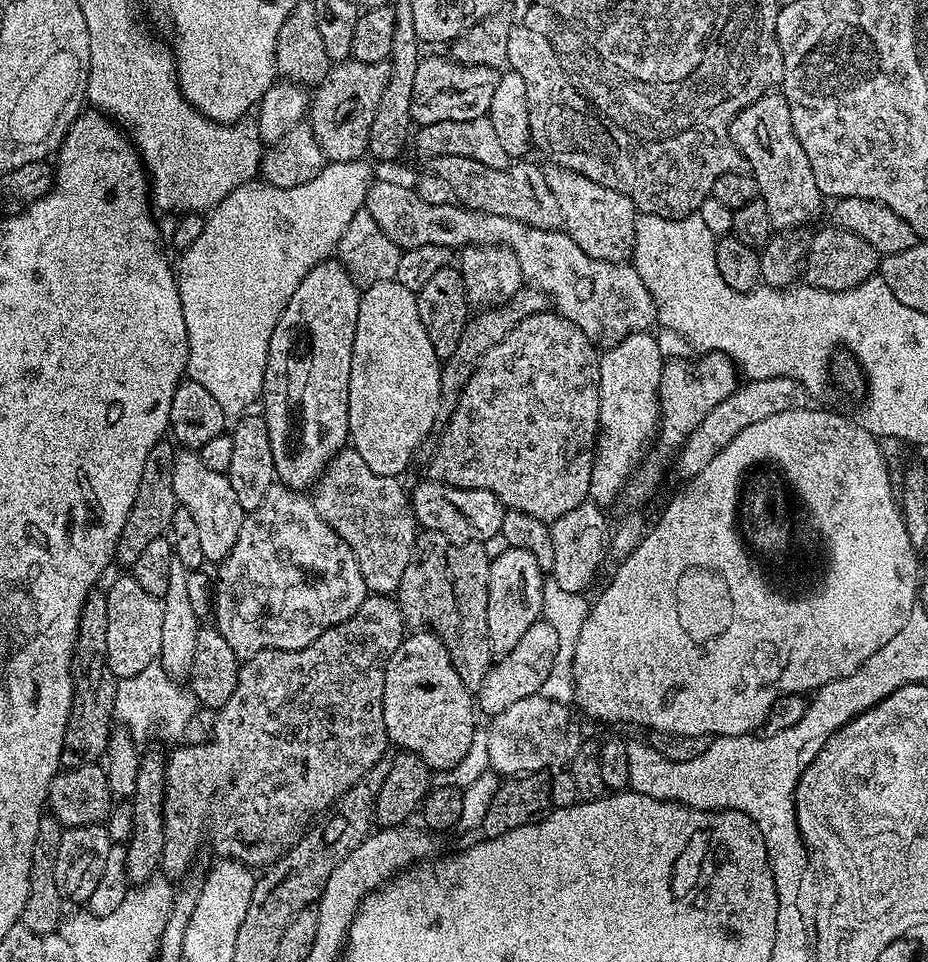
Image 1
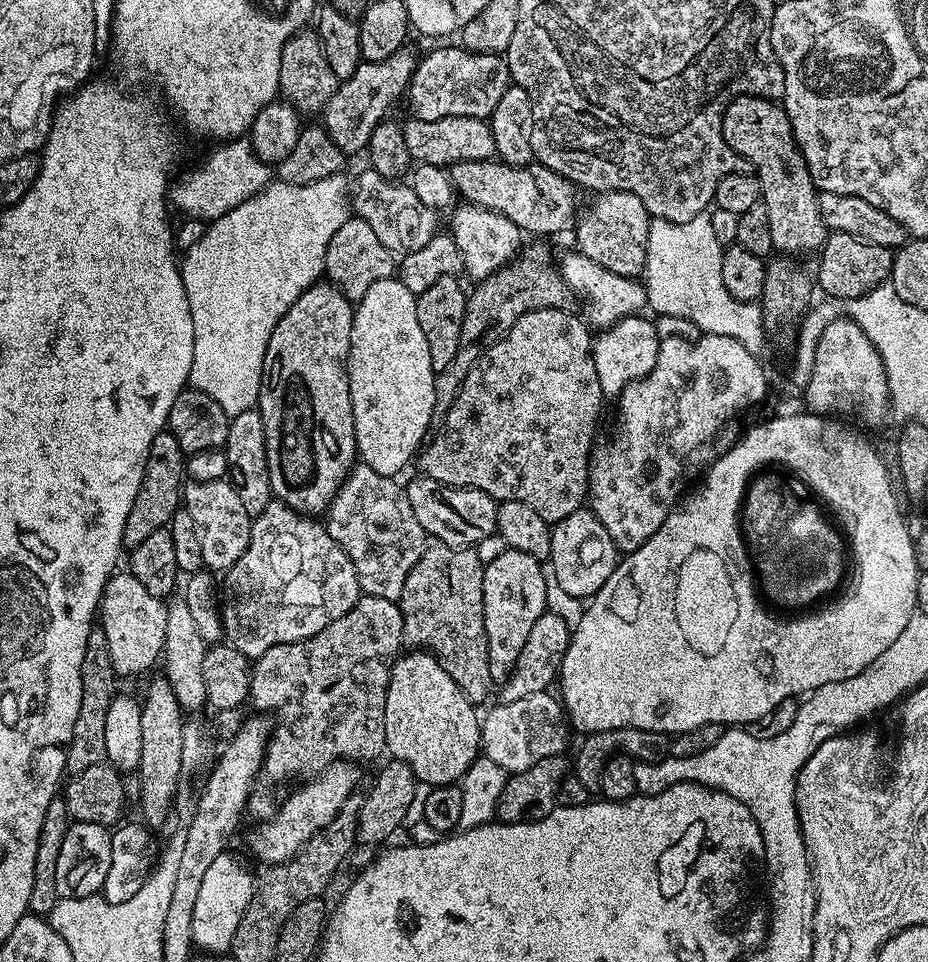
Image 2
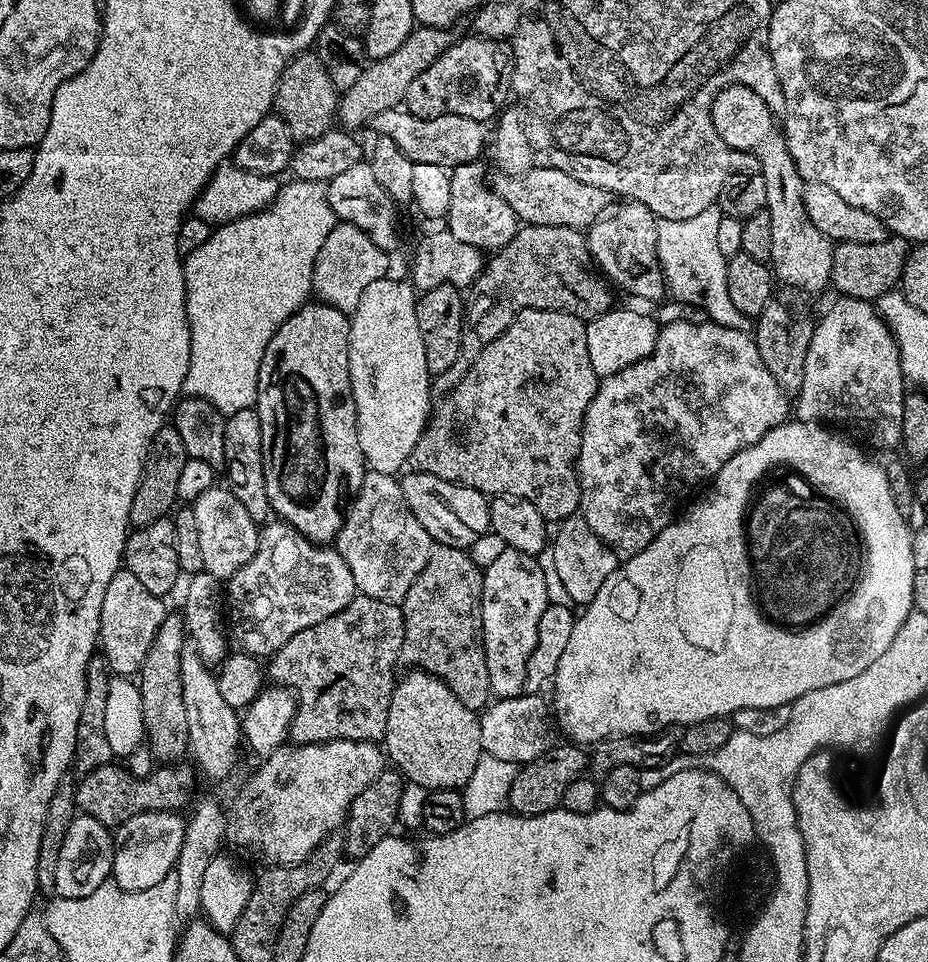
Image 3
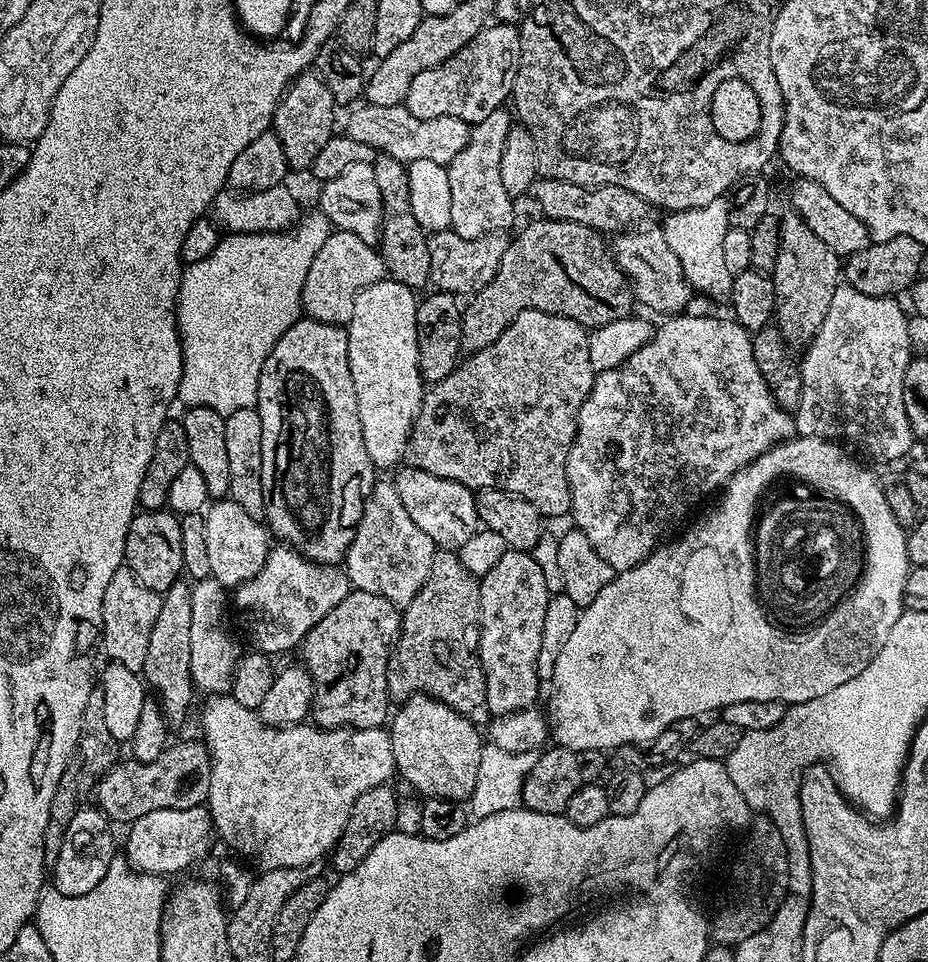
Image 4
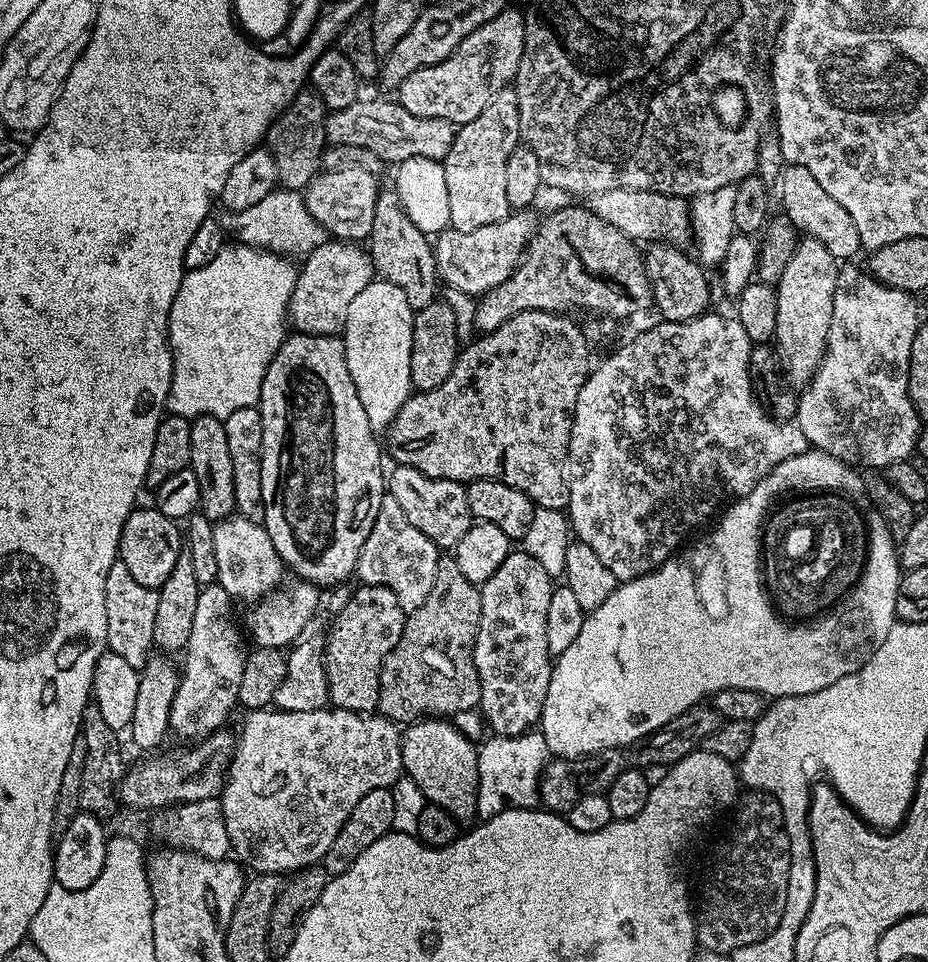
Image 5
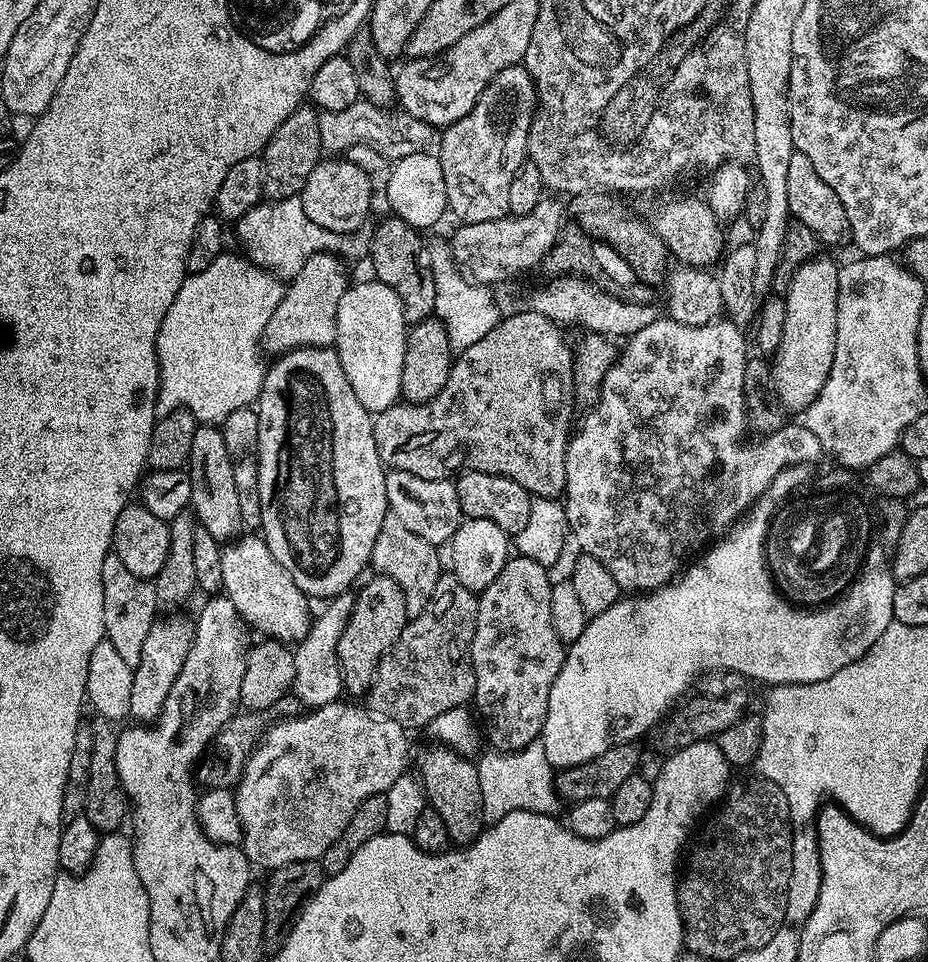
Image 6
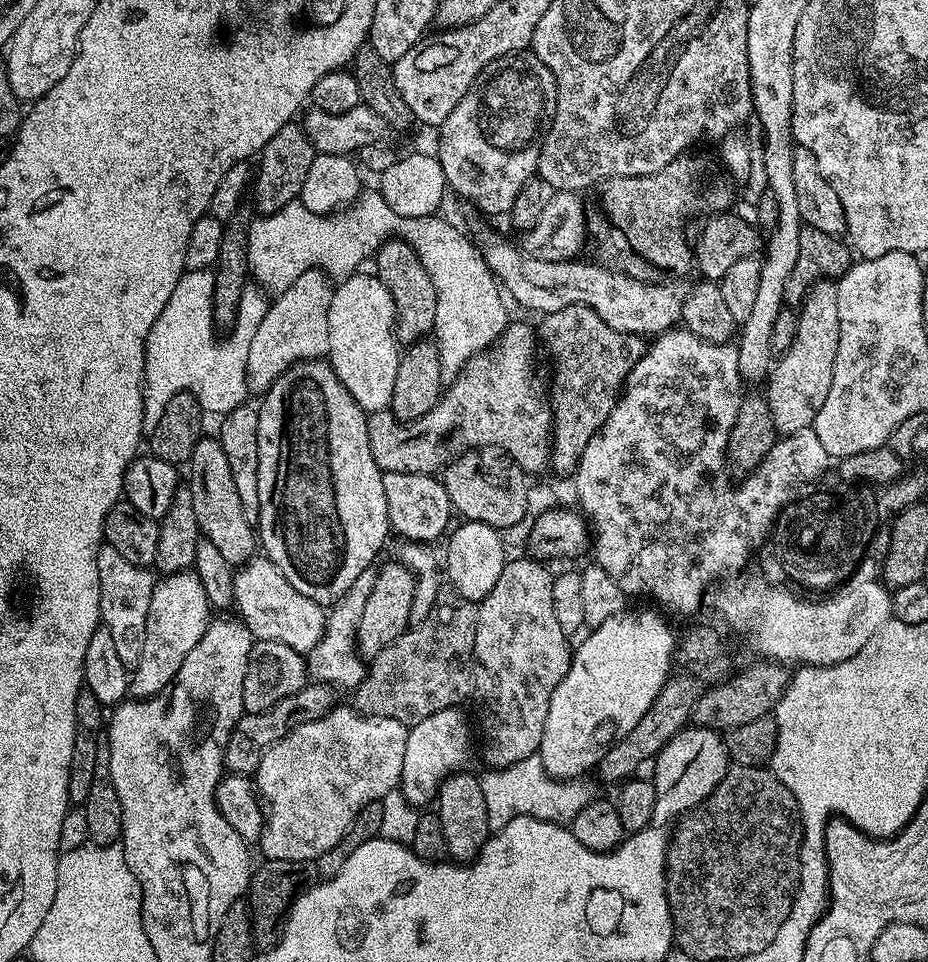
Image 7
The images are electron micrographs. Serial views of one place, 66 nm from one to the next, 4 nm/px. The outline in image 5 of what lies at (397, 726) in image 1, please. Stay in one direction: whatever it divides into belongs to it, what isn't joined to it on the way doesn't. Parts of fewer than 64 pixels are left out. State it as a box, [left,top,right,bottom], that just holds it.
[400,718,478,822]

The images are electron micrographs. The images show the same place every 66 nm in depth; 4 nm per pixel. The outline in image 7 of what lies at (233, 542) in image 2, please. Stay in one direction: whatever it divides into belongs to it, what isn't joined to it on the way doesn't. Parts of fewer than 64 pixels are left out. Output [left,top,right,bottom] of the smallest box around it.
[234,558,326,654]

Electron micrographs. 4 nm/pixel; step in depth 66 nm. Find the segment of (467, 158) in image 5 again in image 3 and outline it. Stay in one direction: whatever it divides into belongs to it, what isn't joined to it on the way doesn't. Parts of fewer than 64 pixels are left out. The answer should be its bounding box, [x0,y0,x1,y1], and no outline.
[446,162,518,250]

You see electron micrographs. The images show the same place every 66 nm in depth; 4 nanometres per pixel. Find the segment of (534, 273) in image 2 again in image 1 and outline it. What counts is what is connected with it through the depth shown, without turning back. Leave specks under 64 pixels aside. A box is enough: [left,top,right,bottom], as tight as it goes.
[416,286,550,462]

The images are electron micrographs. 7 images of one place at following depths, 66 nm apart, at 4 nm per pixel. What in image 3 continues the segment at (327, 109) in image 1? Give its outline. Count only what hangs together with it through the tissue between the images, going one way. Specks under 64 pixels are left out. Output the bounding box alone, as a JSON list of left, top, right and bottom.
[339,26,454,130]

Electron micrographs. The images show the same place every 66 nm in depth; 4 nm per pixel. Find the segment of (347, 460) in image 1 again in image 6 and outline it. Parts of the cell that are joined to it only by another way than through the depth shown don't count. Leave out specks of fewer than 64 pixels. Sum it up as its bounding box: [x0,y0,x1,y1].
[370,515,442,618]

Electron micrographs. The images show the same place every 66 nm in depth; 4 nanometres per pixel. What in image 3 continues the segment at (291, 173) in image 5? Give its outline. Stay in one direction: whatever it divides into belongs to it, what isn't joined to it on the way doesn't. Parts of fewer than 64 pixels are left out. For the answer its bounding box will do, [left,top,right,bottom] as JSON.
[275,51,338,142]

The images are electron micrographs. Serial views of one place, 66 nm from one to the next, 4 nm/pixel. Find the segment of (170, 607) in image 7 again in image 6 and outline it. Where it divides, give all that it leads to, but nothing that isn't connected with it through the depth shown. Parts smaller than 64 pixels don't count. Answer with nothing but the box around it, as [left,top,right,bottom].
[129,614,195,724]

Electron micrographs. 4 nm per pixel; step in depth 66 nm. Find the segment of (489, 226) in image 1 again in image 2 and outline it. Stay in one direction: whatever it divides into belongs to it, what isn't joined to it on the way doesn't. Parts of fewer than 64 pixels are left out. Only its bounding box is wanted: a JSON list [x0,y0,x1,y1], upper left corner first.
[350,170,645,330]

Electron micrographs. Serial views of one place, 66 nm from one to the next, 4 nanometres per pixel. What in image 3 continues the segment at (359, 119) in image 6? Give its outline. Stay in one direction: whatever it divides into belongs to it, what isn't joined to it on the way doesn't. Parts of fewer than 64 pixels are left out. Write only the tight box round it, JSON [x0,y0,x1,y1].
[374,107,485,170]

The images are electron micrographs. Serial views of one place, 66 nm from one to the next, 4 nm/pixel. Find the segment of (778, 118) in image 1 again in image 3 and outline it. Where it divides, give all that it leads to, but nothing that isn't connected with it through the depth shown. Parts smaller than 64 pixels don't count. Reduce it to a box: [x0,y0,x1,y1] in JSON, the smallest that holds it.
[712,84,833,292]

